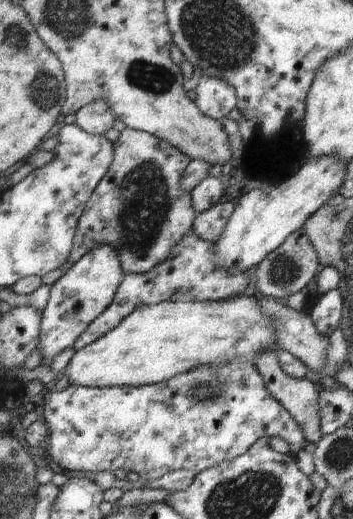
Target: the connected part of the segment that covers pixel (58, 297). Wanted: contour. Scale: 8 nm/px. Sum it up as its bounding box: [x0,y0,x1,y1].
[36,244,124,366]

